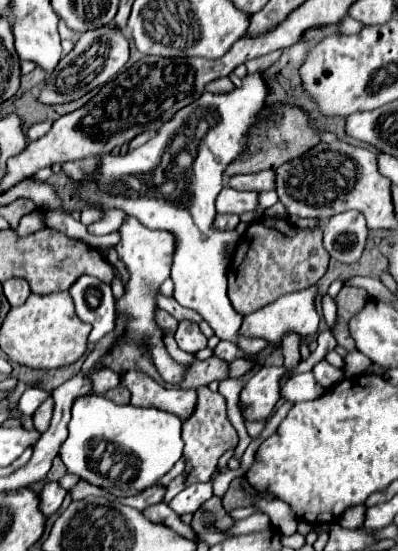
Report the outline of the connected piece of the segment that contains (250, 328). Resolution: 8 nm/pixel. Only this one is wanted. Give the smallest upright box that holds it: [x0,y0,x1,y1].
[239,287,319,361]

